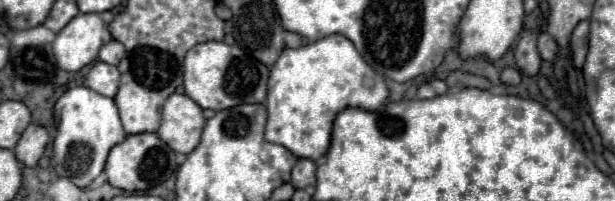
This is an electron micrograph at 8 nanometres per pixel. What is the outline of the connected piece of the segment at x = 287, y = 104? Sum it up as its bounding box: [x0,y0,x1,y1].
[266,34,388,160]

